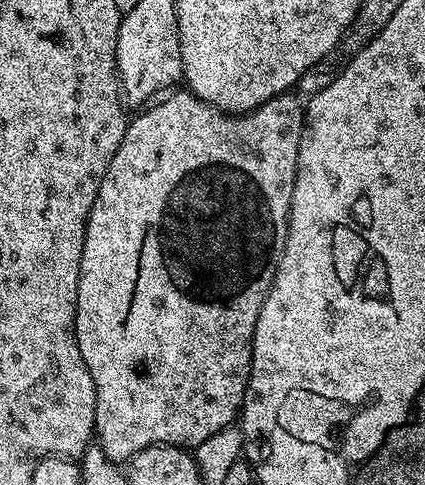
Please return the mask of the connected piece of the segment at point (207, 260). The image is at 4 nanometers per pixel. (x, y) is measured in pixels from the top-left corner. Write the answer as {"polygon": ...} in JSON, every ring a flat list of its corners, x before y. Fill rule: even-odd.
{"polygon":[[178,91,167,92,161,99,143,108,139,112,143,113,127,124,124,139,120,147,116,147,112,163,108,163,108,171,96,195,96,203,92,203,92,211,86,220,86,238,80,259,78,302,74,316,74,338,78,341,80,355,84,355,84,363,96,387,96,445,115,463,128,463,149,445,195,447,221,429,235,424,242,411,250,378,256,319,260,319,260,307,264,307,264,299,274,285,274,276,286,246,286,232,290,226,290,204,304,128,303,102,298,102,299,98,293,92,281,93,268,99,268,103,251,113,235,115,204,103,195,93,174,92]]}

